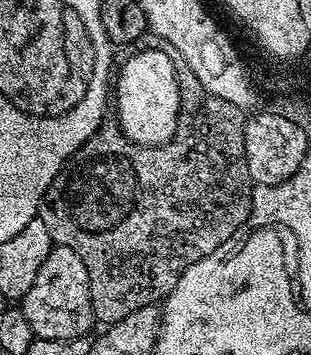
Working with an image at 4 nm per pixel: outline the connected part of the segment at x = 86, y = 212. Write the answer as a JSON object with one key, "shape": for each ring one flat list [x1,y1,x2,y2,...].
{"shape":[[225,99,203,101,203,109,207,109,207,117,179,117,179,121,187,121,187,129,195,129,195,133,175,133,172,140,168,142,171,149,167,149,167,157,171,157,171,161,159,161,155,153,139,153,139,149,134,146,135,143,127,140,126,135,120,129,118,120,104,120,99,130,93,134,95,141,89,138,91,145,85,143,87,153,77,150,68,159,65,168,55,176,53,183,47,189,47,194,43,196,37,219,45,223,45,228,49,230,49,235,55,245,64,245,69,247,69,251,77,251,77,255,81,255,81,263,85,263,85,271,89,271,91,280,91,306,95,312,95,320,104,326,125,319,125,315,133,315,133,311,141,307,162,302,175,290,184,269,197,263,202,257,207,257,214,249,221,247,224,241,235,233,235,230,247,224,247,216,251,214,253,192,249,163,245,159,245,123,248,114,238,109,233,103,225,103]]}

